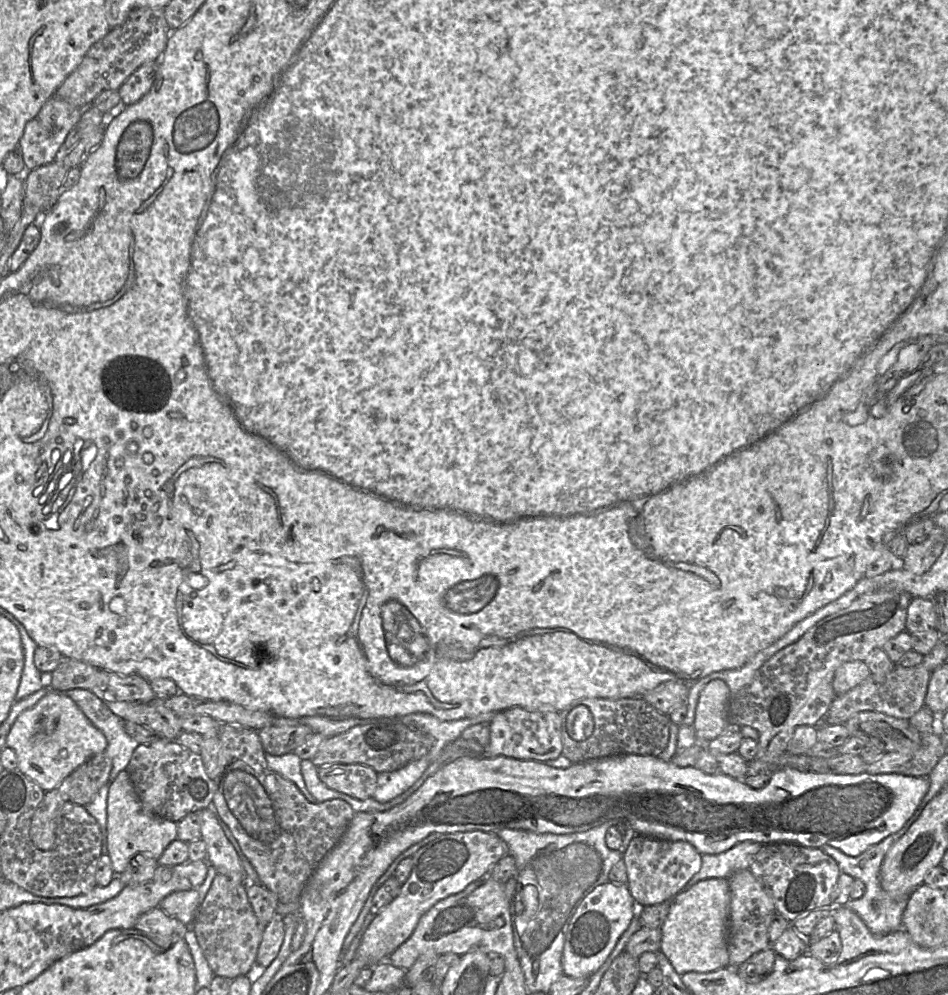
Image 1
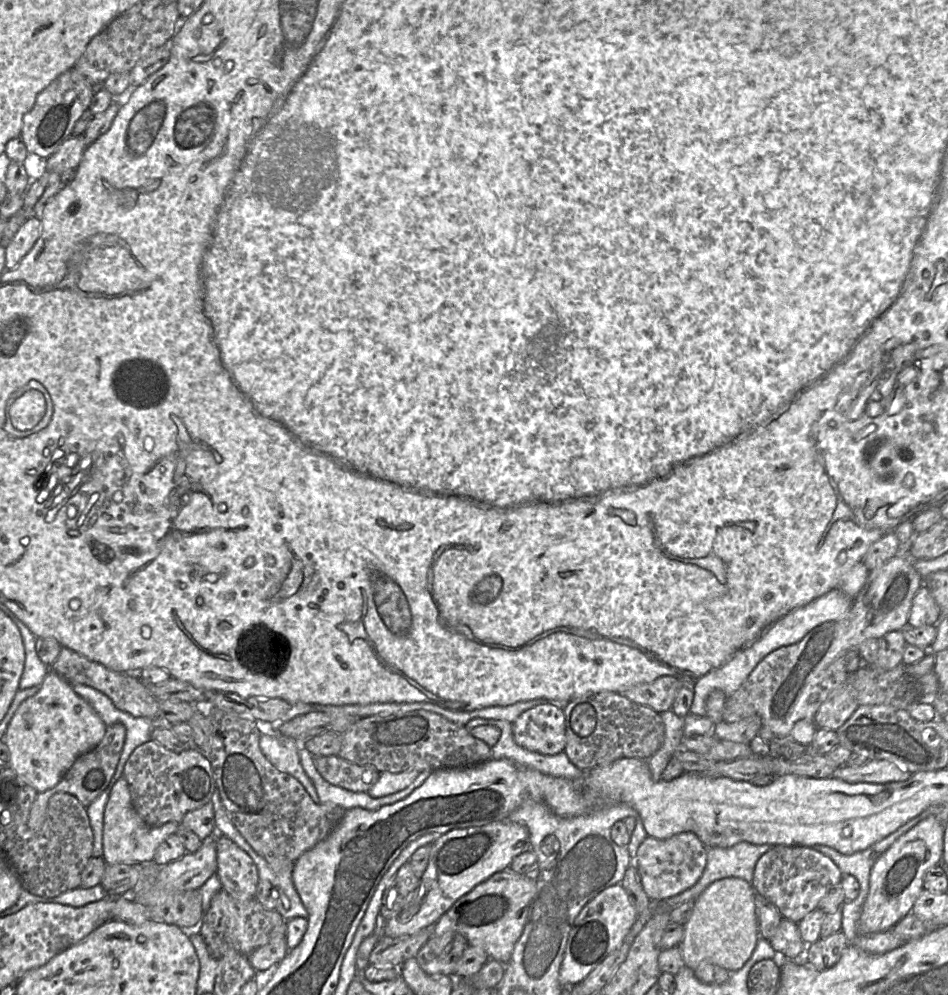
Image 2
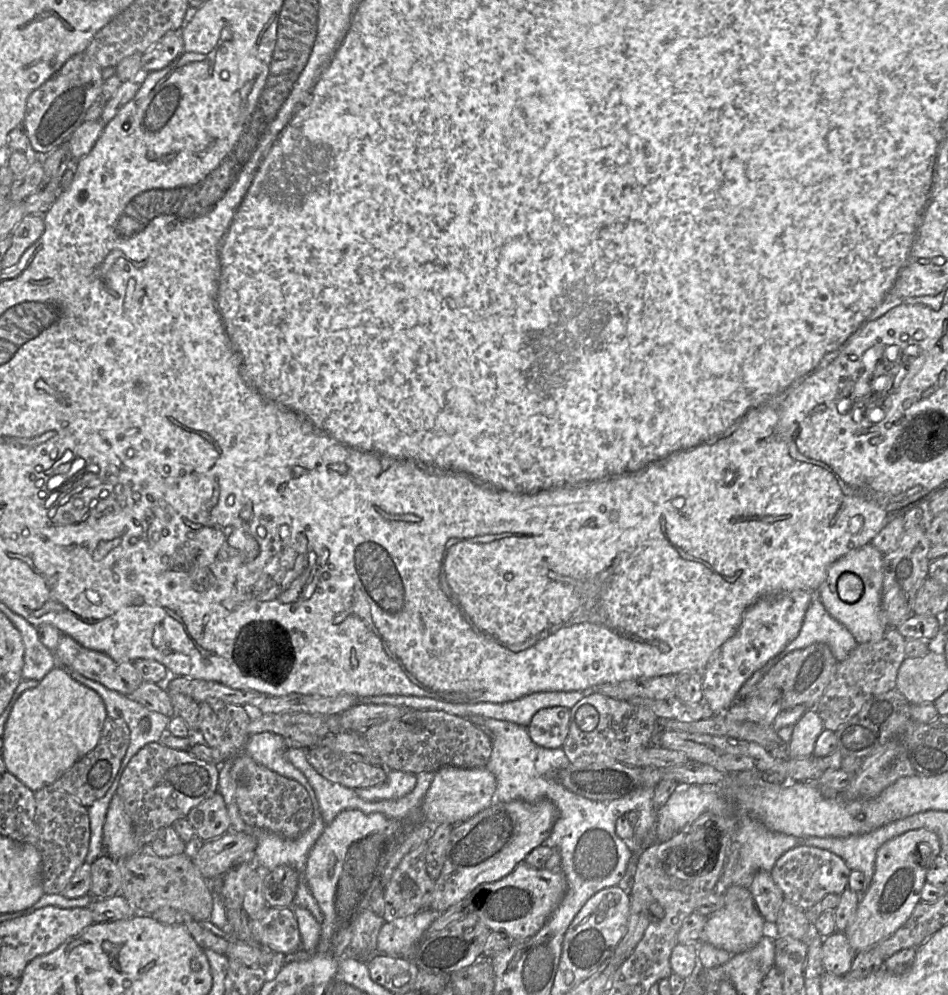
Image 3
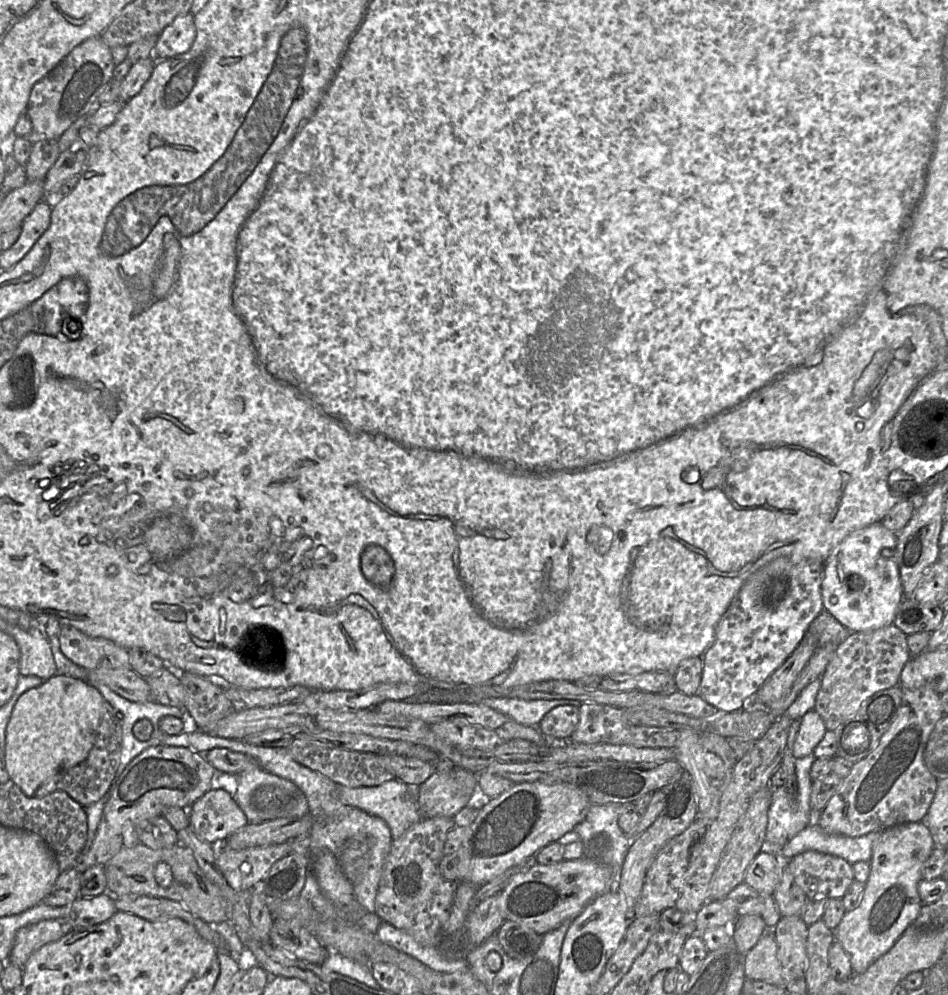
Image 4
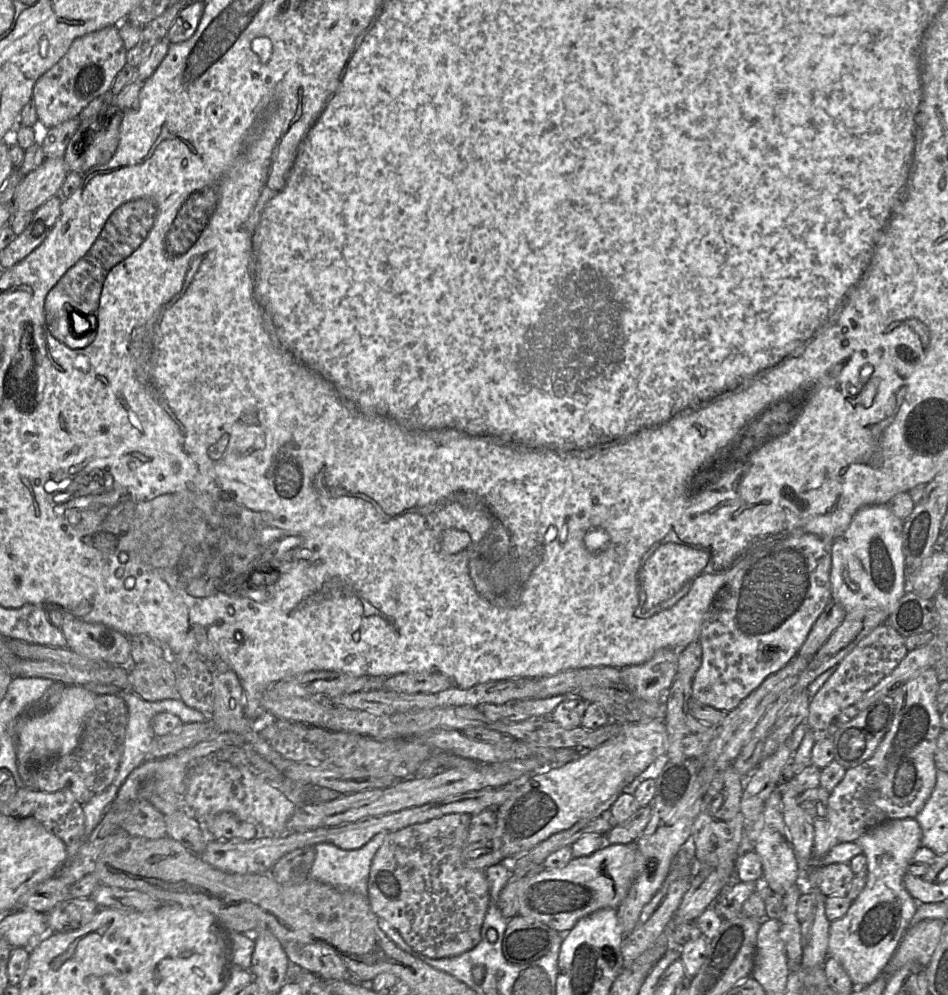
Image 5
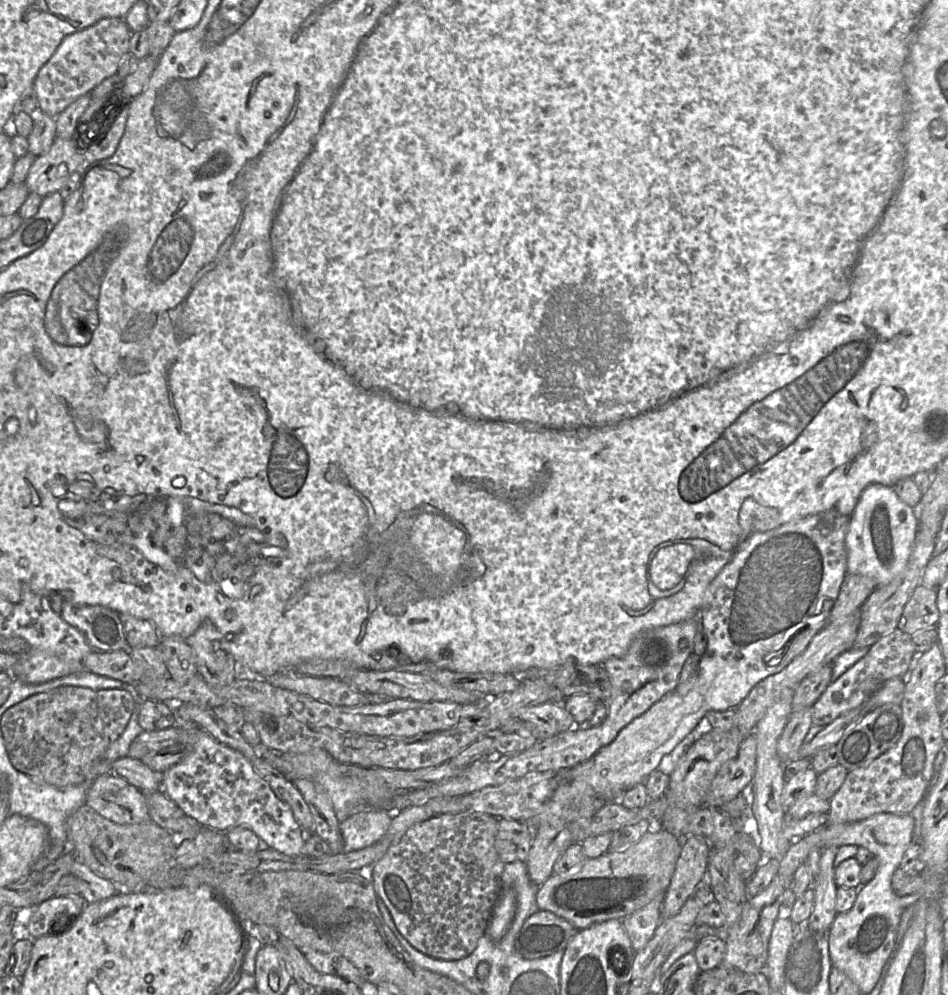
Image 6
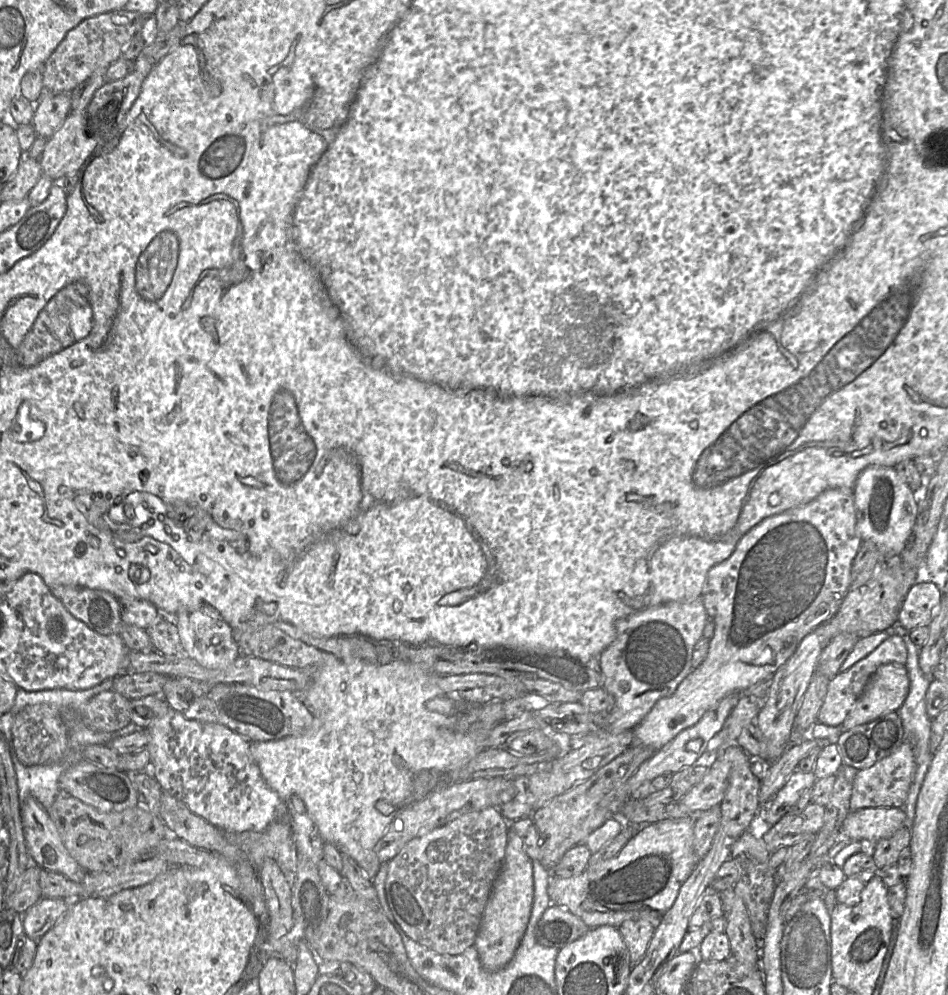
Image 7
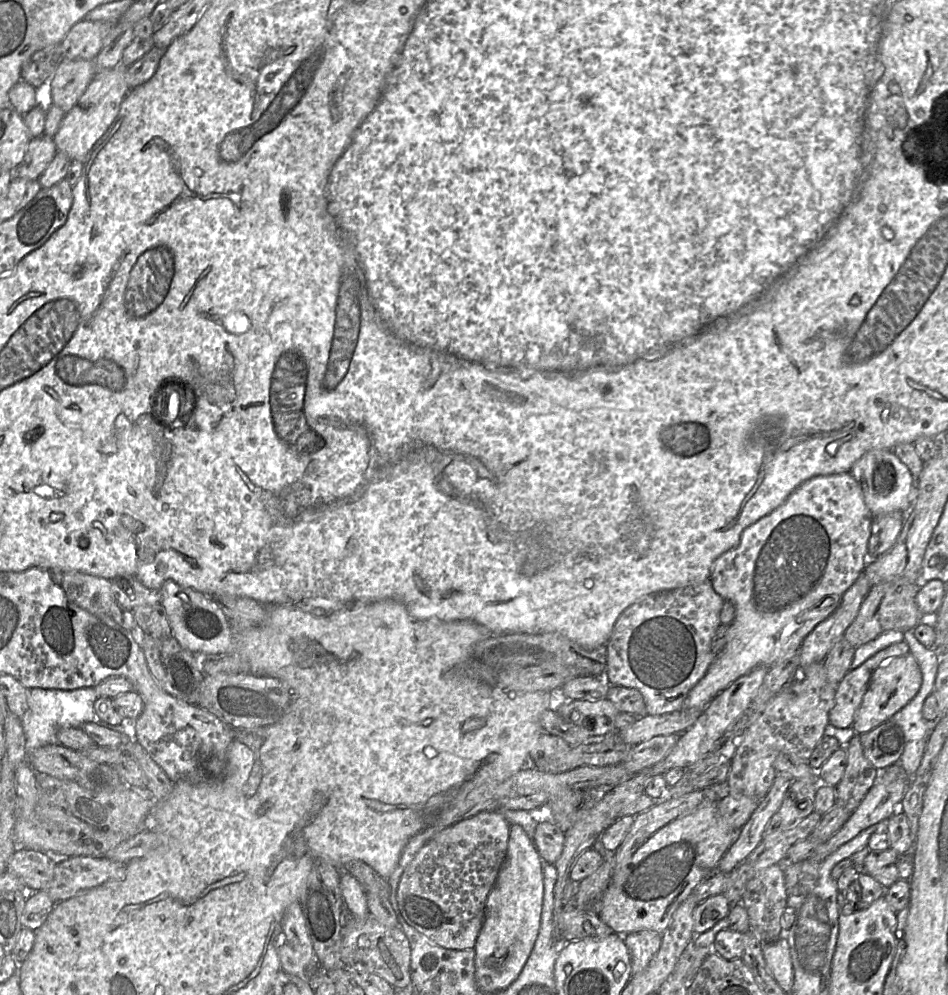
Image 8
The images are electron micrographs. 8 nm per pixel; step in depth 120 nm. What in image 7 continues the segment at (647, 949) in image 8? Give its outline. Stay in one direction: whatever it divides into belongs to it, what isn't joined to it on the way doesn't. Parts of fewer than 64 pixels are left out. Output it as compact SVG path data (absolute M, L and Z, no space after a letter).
M647 919L626 920L619 931L628 947L632 966L645 956L656 927Z

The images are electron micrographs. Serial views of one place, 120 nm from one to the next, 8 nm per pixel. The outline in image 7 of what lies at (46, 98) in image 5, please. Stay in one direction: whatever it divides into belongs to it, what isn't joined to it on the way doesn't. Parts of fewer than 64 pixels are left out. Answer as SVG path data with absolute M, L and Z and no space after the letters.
M126 9L114 10L85 19L68 31L44 63L44 92L52 94L71 93L94 71L99 68L108 68L120 58L133 37L140 34L146 17L148 16Z

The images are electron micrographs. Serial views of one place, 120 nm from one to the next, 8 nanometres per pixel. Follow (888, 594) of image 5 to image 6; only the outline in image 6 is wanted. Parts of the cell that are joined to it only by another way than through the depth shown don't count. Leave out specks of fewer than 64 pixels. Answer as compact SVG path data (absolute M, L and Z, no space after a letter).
M868 485L850 516L845 538L847 573L867 576L876 582L877 587L888 584L907 565L917 530L917 507L902 502L890 486Z

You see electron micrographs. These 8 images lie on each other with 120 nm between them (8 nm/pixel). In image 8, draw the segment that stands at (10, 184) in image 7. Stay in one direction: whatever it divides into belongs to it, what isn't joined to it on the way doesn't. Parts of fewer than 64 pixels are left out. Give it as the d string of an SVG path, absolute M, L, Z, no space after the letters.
M43 136L33 138L24 159L13 170L16 177L26 180L38 180L57 154L53 138Z

